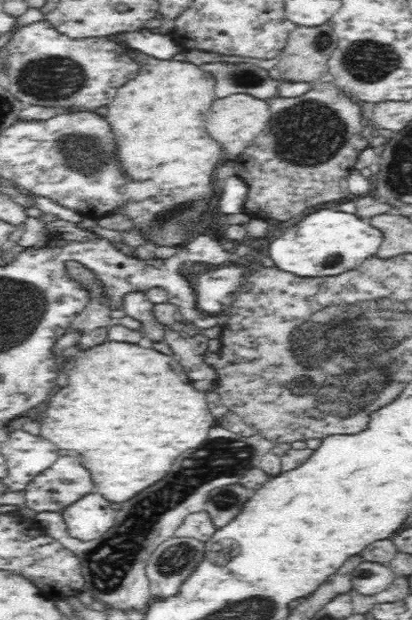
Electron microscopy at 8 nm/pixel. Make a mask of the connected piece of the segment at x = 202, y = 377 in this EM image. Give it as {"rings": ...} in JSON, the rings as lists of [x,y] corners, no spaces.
{"rings":[[[165,327],[164,341],[170,346],[176,358],[180,358],[185,374],[198,390],[214,390],[216,372],[202,361],[202,354],[208,350],[208,338],[196,335],[193,338],[181,338],[178,332],[170,327]]]}

